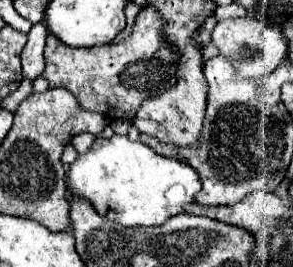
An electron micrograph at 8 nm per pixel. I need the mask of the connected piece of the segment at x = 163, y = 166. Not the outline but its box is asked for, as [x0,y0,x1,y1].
[67,135,201,227]

